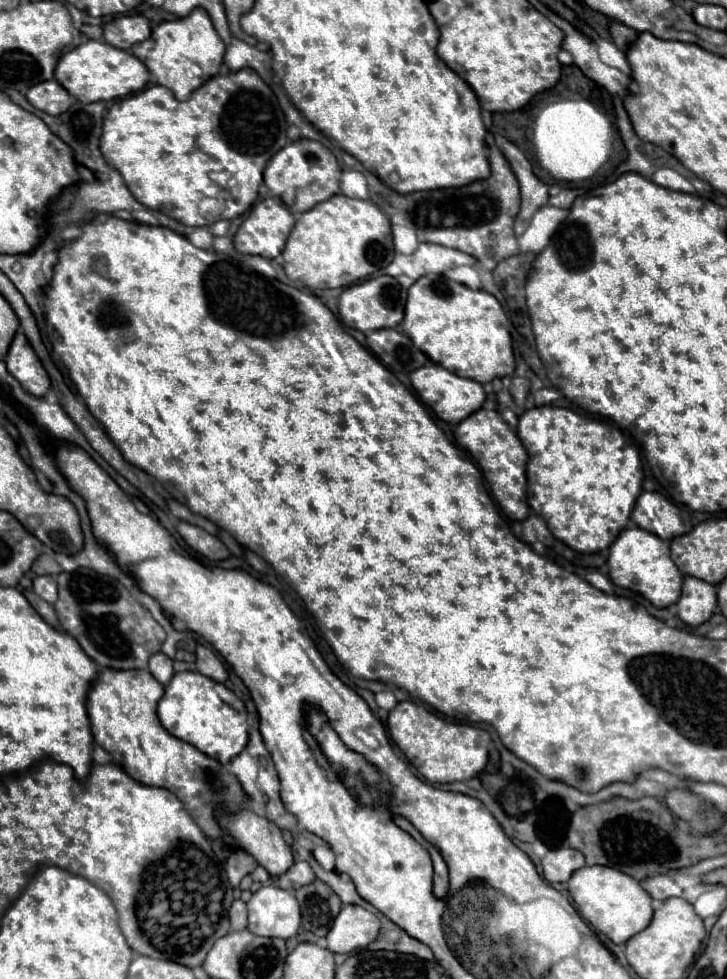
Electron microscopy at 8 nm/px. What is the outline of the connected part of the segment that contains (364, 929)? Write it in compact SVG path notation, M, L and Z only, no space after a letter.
M343 905L327 933L331 953L351 953L367 947L379 935L379 919L359 905Z

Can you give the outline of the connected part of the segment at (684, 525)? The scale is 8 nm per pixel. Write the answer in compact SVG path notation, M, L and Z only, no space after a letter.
M643 491L637 497L631 519L637 527L655 533L661 539L671 539L693 529L689 513L657 491Z

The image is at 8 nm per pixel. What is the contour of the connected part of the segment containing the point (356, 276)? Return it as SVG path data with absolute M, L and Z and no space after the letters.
M333 195L299 217L283 251L283 269L291 281L301 281L309 289L347 287L387 267L393 255L391 223L377 205Z

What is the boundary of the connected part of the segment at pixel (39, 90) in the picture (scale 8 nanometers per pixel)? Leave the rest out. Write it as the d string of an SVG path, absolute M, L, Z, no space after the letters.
M43 81L43 83L37 83L33 85L29 91L27 91L27 101L39 109L39 111L45 111L49 115L59 115L59 113L65 113L73 99L71 95L55 81Z

